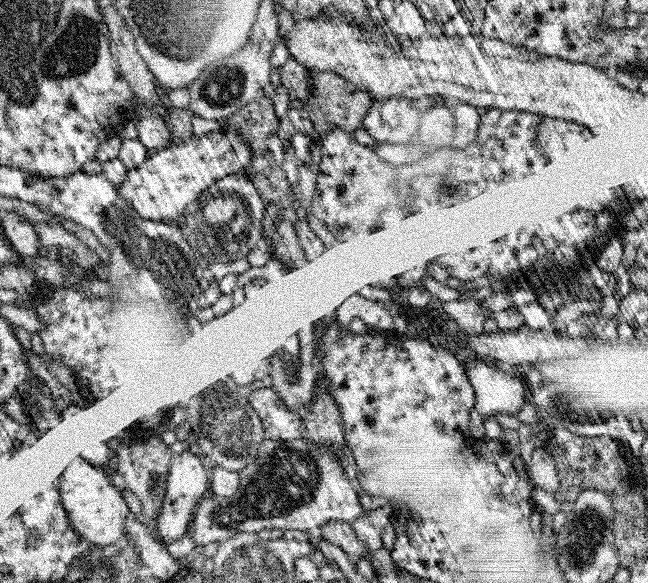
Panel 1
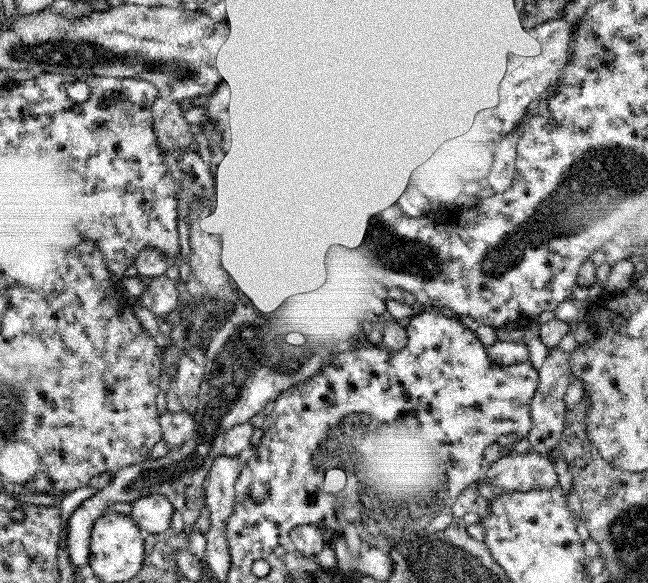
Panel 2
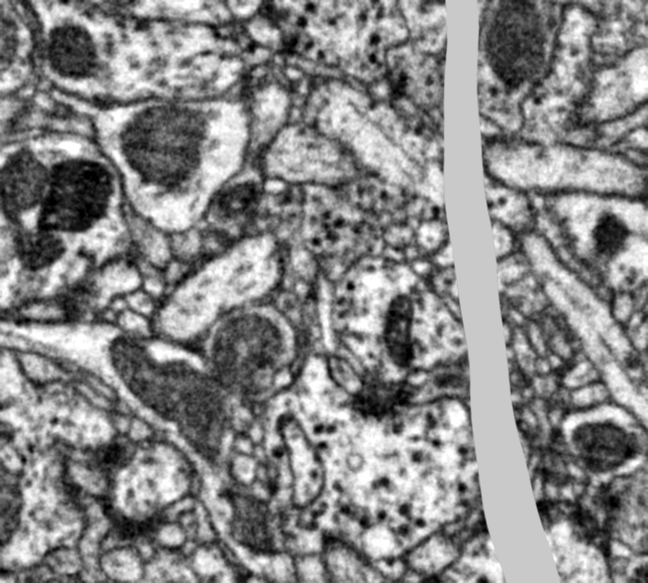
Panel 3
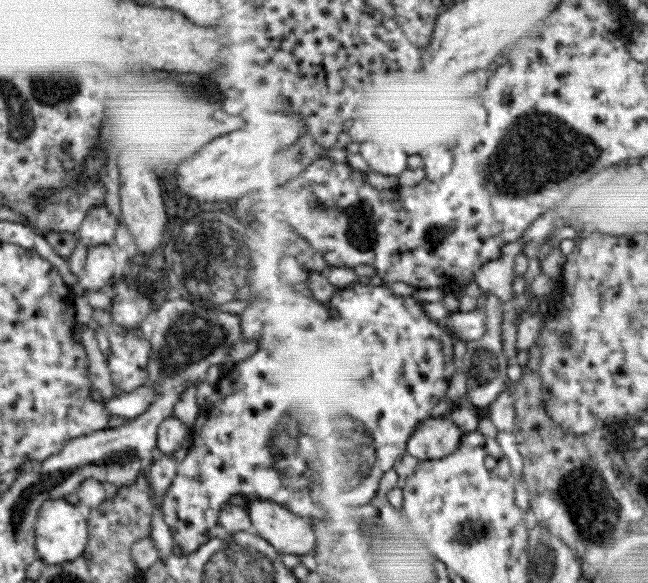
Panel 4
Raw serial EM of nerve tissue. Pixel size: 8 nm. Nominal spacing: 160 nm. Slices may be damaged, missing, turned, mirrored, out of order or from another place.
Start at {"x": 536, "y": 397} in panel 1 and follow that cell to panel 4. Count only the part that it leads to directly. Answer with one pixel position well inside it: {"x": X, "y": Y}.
{"x": 470, "y": 326}

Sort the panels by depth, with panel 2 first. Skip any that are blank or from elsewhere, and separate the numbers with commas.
2, 4, 3, 1

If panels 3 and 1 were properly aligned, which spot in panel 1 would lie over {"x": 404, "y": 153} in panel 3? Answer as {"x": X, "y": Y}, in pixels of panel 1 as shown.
{"x": 408, "y": 52}

